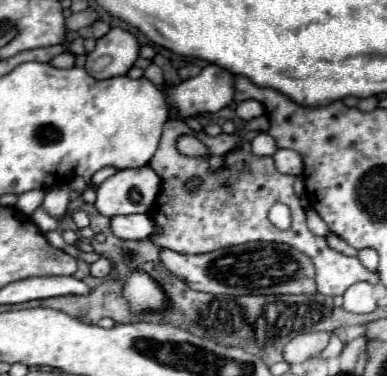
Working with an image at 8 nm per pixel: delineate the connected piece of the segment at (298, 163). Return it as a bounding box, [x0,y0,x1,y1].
[274,149,302,177]

